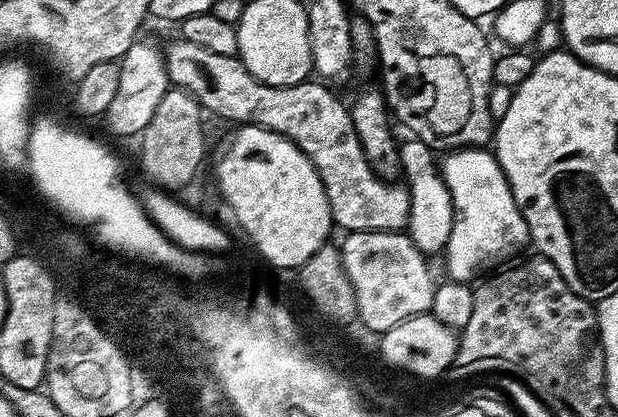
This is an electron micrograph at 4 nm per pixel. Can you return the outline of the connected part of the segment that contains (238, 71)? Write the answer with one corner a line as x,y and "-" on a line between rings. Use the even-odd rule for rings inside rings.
181,36
175,37
175,42
172,43
170,47
165,47
164,57
166,60
166,74
170,77
170,86
188,91
188,93
196,99
203,111
210,113
211,110
216,117
227,118
228,121
234,122
233,124
259,126
265,130
271,130
280,136
284,136
292,144
296,144
296,148
300,148
300,152
304,152
304,156
308,156
308,160
314,165
316,172
320,176
320,180
324,184
324,192
326,193
328,204
330,205
330,215
334,217
334,226
337,227
337,229
342,229
342,232
349,232
352,230
356,232
384,232
385,230
398,232
405,227
406,221
409,219
409,192
407,187
402,184
399,184
400,186
393,186
396,185
393,181
378,178
377,175
374,174
358,143
358,137
356,136
354,125
350,119
350,111
347,103
342,103
341,100
326,87
329,85
323,84
318,80
307,80
295,86
273,86
272,84
264,84
260,80
256,80
256,76
252,76
248,72
248,68
244,68
244,64
237,56
220,56
216,52
207,52
205,48
200,48
197,44
192,44
188,40
184,40

